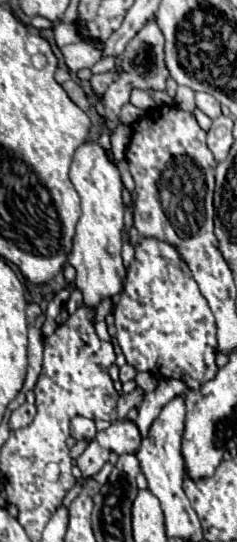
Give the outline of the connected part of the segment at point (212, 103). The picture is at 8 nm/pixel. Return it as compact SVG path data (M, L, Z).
M196 92L196 106L204 114L208 114L210 118L218 118L220 116L220 102L208 92Z

